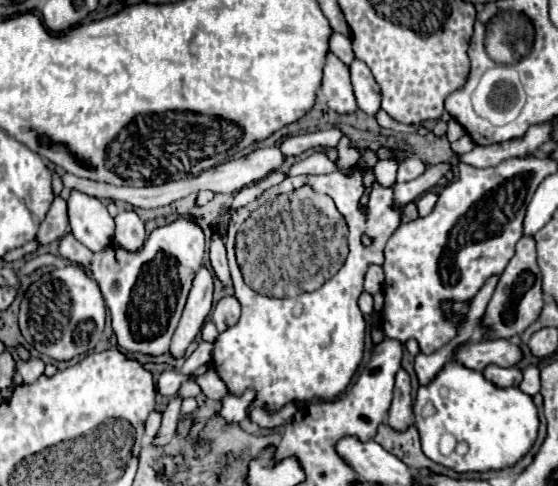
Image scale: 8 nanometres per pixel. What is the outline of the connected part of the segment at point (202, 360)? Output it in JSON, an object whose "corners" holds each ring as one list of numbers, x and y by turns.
{"corners":[[200,342,198,348,188,358,184,358,184,362,180,366,180,372,182,374,192,374,194,370,198,370,202,364,206,364,210,360,212,360,212,344]]}

